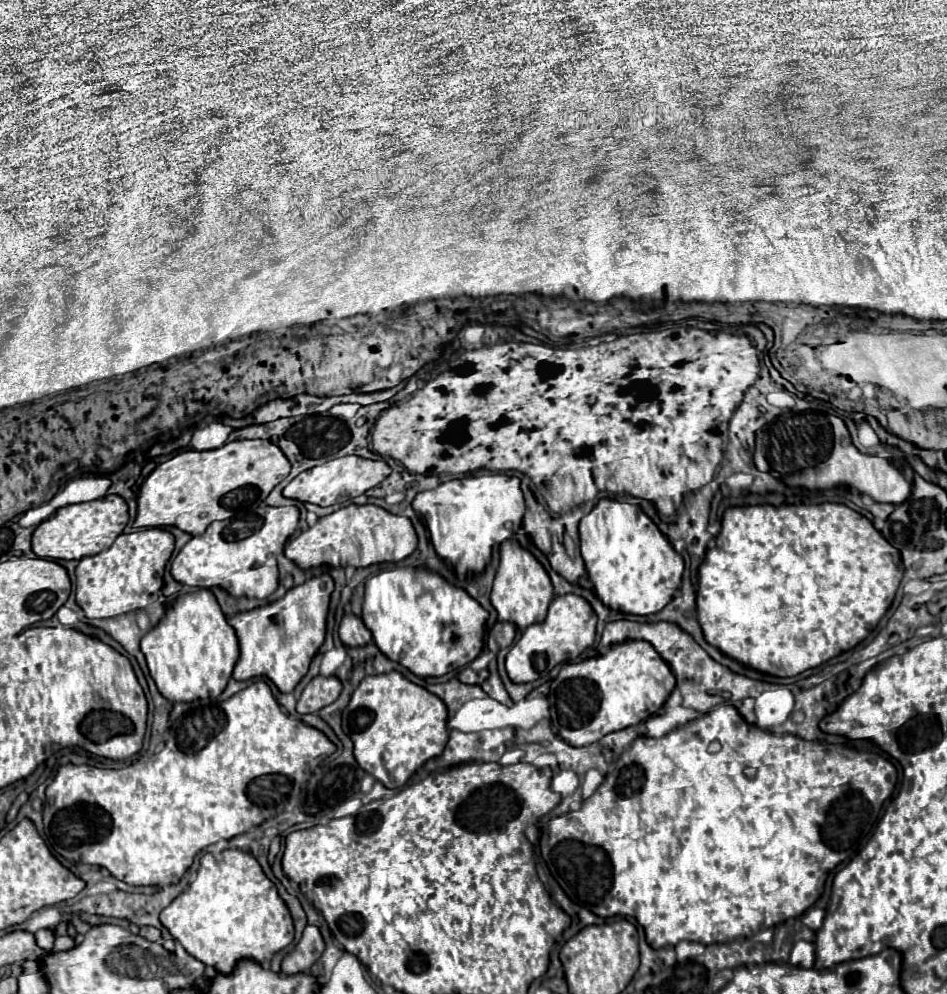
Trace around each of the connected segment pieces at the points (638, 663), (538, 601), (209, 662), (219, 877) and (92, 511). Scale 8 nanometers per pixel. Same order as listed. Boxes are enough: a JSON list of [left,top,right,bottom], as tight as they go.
[[551,641,675,747],[491,539,553,629],[141,589,239,701],[161,849,295,973],[33,495,129,559]]

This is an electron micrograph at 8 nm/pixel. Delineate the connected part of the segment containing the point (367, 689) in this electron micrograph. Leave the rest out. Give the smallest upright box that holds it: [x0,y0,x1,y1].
[343,671,449,789]

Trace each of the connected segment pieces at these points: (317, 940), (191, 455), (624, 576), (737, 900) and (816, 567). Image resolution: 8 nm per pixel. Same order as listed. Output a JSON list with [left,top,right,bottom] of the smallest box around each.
[[281,925,325,975],[133,441,291,535],[579,499,683,615],[541,705,897,949],[696,503,903,677]]

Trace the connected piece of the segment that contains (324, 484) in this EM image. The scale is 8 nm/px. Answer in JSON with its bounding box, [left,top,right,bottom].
[283,455,391,507]

